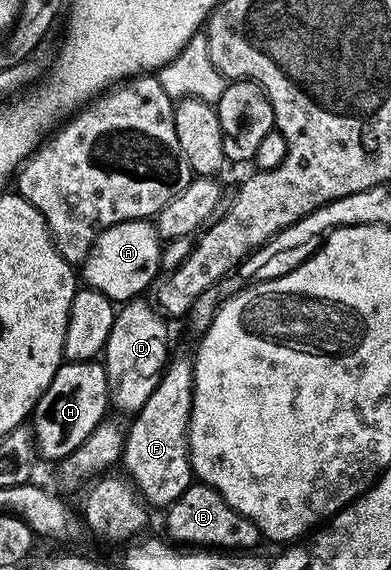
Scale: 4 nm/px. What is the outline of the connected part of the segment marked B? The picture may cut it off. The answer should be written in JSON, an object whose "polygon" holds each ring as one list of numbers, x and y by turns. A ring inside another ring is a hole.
{"polygon":[[199,481,193,482,192,486,184,490,182,497,168,504,166,514,164,527,168,530,167,538,180,545,203,545,208,549,239,551,255,548,255,543,262,539,252,519,235,511,222,497,222,493]]}

